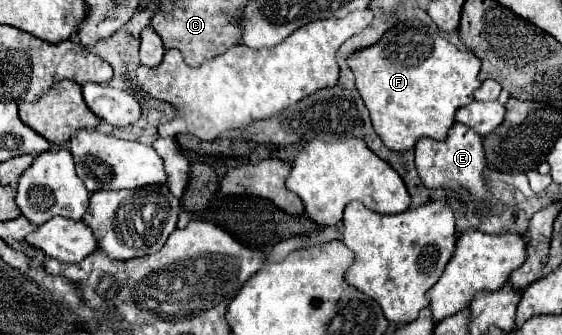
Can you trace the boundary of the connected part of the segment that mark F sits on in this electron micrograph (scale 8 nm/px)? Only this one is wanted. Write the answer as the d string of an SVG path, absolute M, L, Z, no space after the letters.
M418 20L400 22L390 32L374 46L354 52L348 58L348 66L356 76L356 88L370 110L376 134L396 152L414 148L424 136L446 140L456 110L470 104L474 100L474 90L480 88L480 60L472 52L458 50Z

